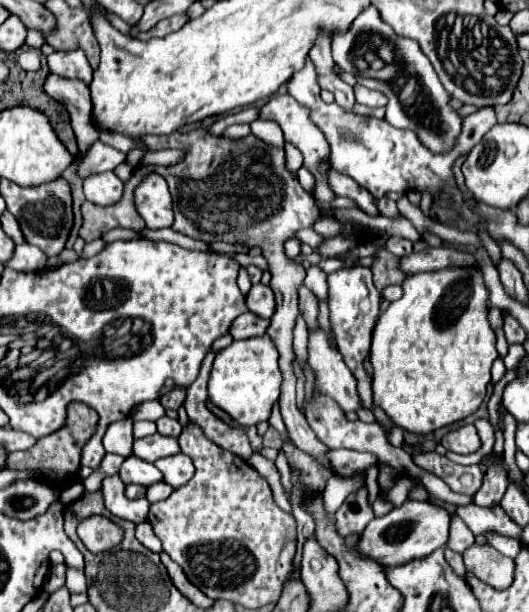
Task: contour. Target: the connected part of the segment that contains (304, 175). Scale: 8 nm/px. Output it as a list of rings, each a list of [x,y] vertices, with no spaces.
[[[302,166],[298,172],[297,172],[297,178],[307,192],[310,194],[313,194],[313,186],[315,186],[315,179],[313,178],[313,175],[305,168]]]

